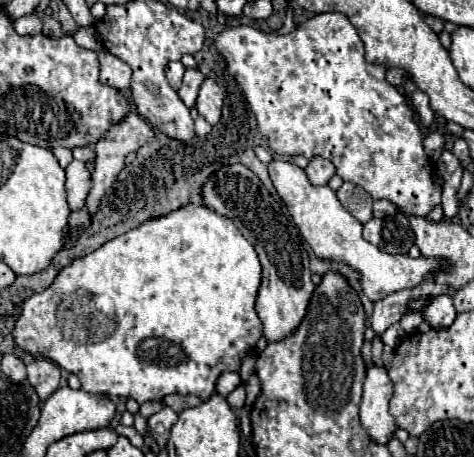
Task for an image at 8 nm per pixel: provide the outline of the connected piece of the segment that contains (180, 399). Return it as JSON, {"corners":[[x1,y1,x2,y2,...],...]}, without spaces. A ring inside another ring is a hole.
{"corners":[[169,394,163,398,163,404,171,406,175,412,183,412,187,408,187,402,185,402,185,396,181,394]]}

